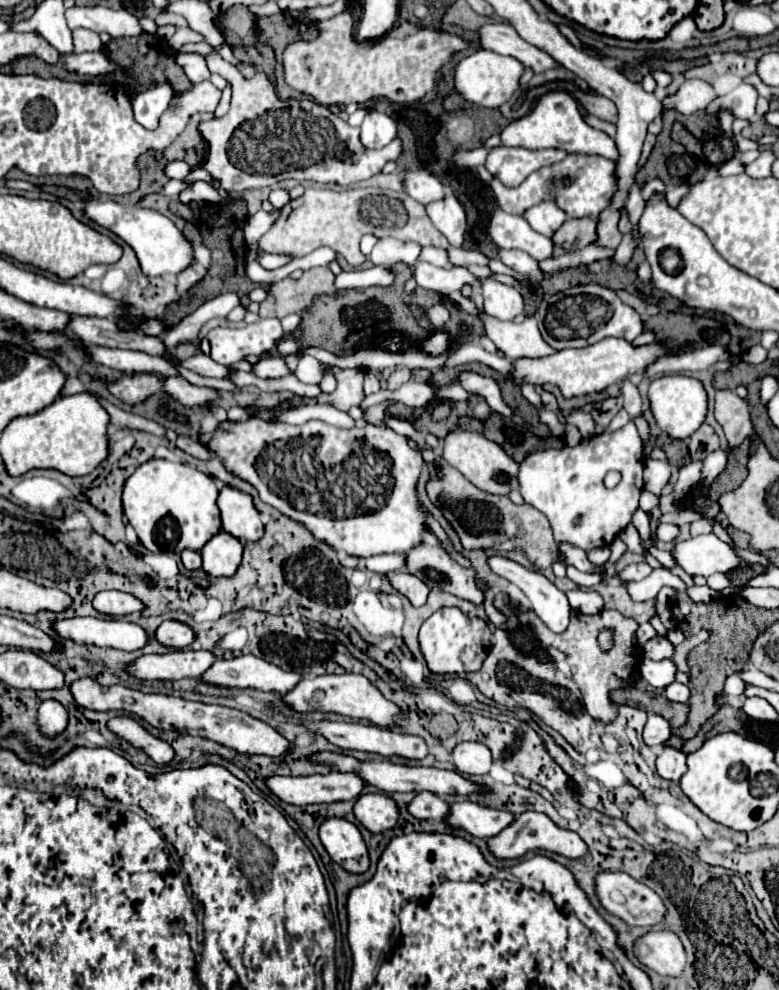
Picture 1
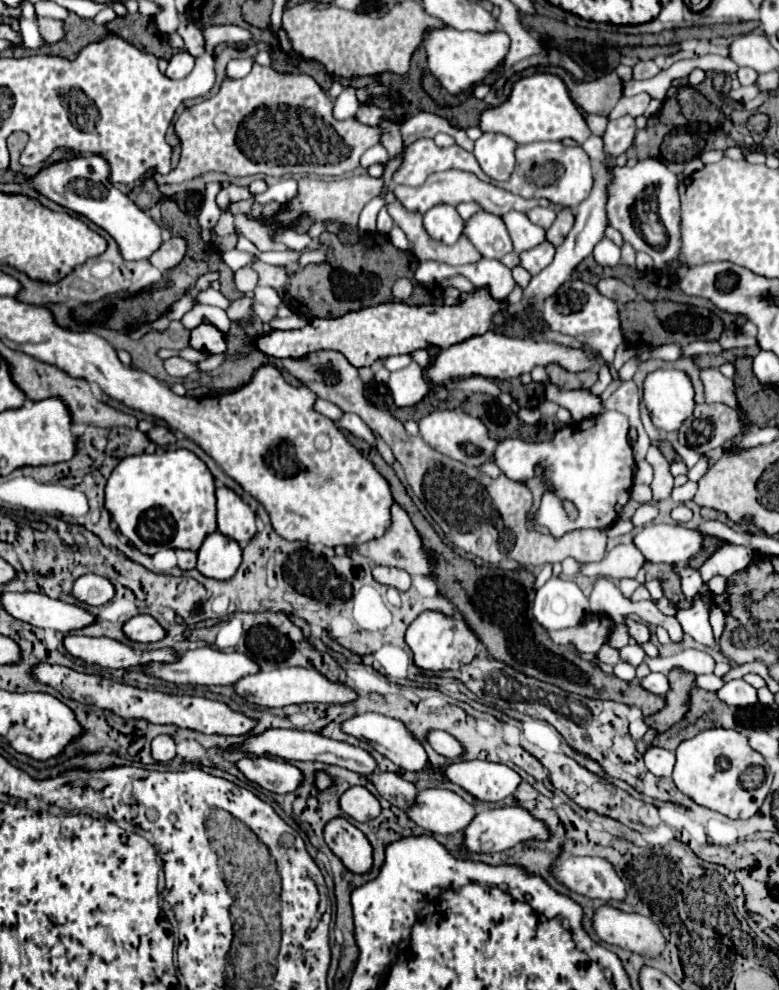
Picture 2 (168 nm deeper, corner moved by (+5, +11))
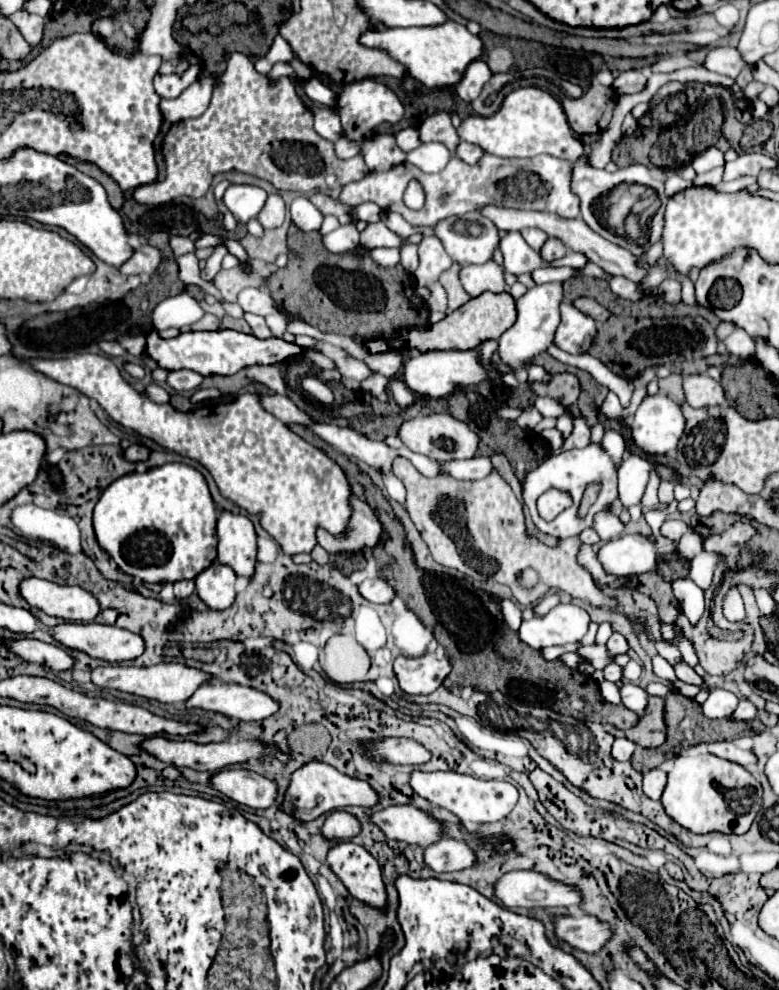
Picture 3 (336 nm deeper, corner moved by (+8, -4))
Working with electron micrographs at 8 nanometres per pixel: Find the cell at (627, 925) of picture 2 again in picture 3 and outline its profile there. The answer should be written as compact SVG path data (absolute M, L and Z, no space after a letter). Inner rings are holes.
M577 914L577 916L561 916L557 920L555 932L561 940L571 944L583 952L599 952L605 944L613 938L613 930L609 922L599 920L591 914Z

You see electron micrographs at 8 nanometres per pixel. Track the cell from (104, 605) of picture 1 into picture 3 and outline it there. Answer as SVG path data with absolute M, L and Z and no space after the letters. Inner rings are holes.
M27 578L21 582L21 596L49 616L73 622L93 622L99 614L97 598L81 586L61 586L41 578Z

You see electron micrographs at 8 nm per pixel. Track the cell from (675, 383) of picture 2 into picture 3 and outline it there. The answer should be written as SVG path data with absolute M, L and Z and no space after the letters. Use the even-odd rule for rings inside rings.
M653 394L637 408L631 436L647 454L665 454L677 446L683 428L685 418L681 406L667 394Z

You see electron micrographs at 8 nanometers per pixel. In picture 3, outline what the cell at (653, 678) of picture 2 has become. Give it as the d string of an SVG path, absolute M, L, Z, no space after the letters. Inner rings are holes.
M625 682L623 688L621 688L621 700L623 700L623 704L629 710L633 710L639 716L643 716L645 714L645 708L647 708L647 702L649 702L649 694L641 686L631 684L631 682Z

